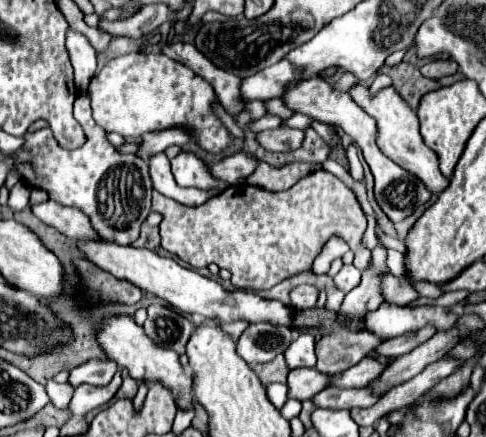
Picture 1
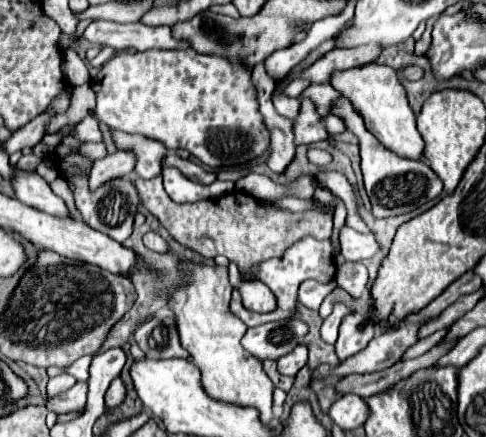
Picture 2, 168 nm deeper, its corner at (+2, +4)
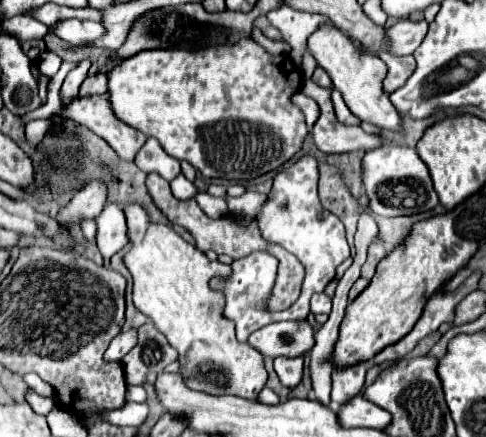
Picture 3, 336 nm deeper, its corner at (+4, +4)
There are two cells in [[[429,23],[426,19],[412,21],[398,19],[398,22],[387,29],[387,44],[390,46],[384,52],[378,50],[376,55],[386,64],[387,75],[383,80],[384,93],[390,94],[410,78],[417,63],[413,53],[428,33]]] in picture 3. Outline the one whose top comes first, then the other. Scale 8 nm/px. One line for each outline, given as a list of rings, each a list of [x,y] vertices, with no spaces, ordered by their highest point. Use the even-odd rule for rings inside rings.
[[[409,18],[398,19],[396,24],[387,29],[387,44],[390,40],[390,46],[387,46],[387,49],[395,56],[413,55],[428,30],[429,23],[426,19],[419,21],[412,21]]]
[[[384,49],[384,52],[378,50],[376,55],[381,58],[387,67],[387,75],[383,80],[384,93],[387,94],[403,86],[406,80],[414,73],[417,66],[413,55],[395,56],[391,55],[388,49]]]

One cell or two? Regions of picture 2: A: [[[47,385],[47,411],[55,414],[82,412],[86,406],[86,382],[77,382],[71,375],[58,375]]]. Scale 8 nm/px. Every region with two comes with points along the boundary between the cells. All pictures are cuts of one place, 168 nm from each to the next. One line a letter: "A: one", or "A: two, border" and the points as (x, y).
A: two, border (76, 383), (61, 393), (47, 401)

